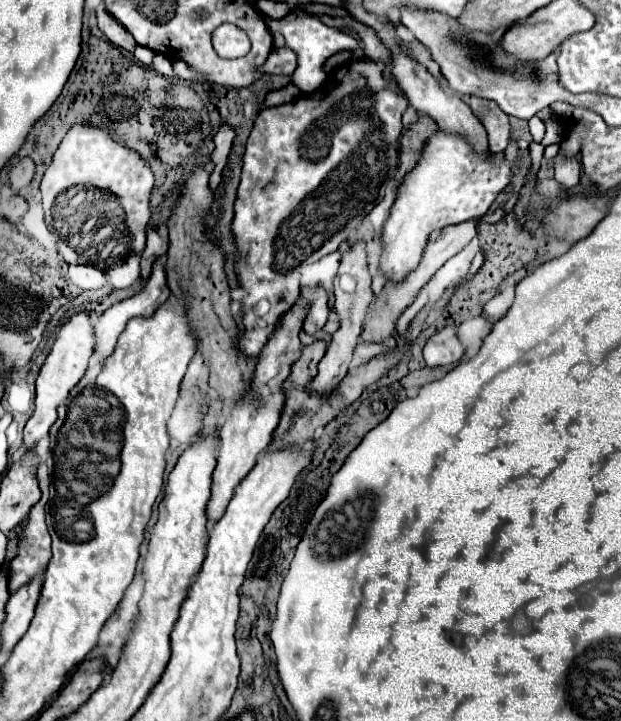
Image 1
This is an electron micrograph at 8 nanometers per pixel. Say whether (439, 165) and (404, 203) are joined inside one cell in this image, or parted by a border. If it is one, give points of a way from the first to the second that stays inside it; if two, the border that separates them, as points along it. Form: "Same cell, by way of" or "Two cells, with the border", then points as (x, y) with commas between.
Same cell, by way of (425, 188)

